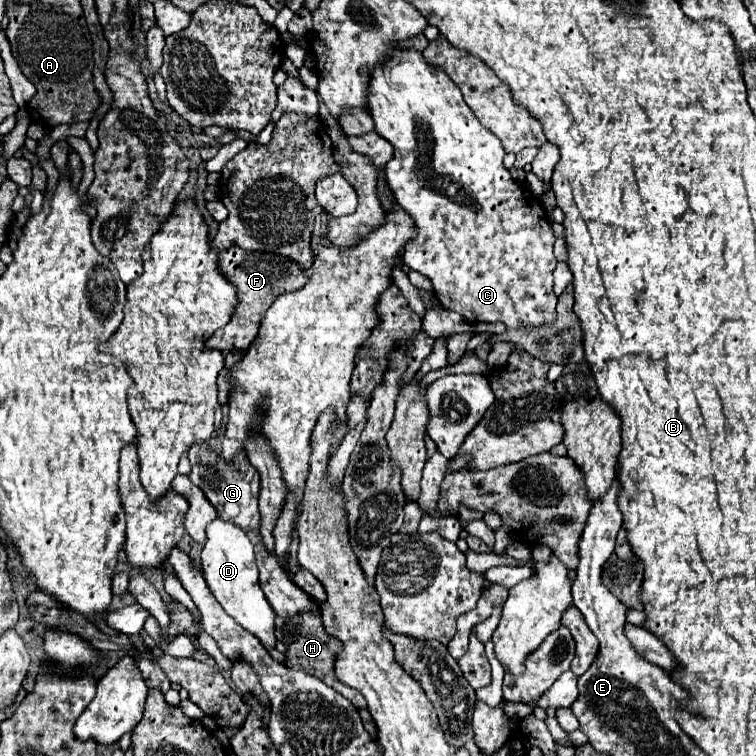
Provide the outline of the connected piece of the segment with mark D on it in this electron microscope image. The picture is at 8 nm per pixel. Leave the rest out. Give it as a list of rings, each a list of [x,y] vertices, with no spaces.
[[[216,518],[206,528],[206,544],[202,548],[202,572],[208,588],[220,602],[220,606],[250,634],[258,638],[264,648],[276,648],[276,616],[270,608],[260,584],[258,584],[258,568],[254,562],[254,550],[248,536],[234,524],[222,522]]]

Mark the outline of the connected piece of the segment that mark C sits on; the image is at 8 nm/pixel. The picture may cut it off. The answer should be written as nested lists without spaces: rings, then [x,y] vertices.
[[[396,48],[392,54],[392,60],[386,60],[382,66],[374,68],[372,72],[372,80],[370,80],[370,96],[368,96],[368,110],[376,122],[376,132],[388,140],[394,146],[394,158],[384,166],[386,170],[386,182],[396,198],[396,202],[408,212],[408,216],[414,222],[414,232],[416,236],[408,240],[402,260],[410,270],[420,272],[422,276],[426,276],[432,286],[434,286],[434,294],[438,298],[438,302],[452,312],[458,312],[462,318],[466,318],[472,324],[480,324],[480,322],[504,322],[508,330],[534,330],[540,326],[548,326],[552,322],[556,322],[558,314],[556,314],[556,294],[552,290],[552,272],[556,266],[556,258],[552,254],[552,246],[554,246],[554,234],[550,230],[550,222],[546,222],[546,210],[542,208],[540,200],[526,188],[522,188],[518,182],[512,180],[510,172],[502,166],[502,158],[504,158],[504,148],[500,144],[500,140],[486,130],[478,118],[472,114],[470,106],[464,102],[462,92],[458,90],[458,86],[440,70],[434,68],[430,64],[426,64],[426,60],[422,58],[422,52],[418,50],[402,50]]]

